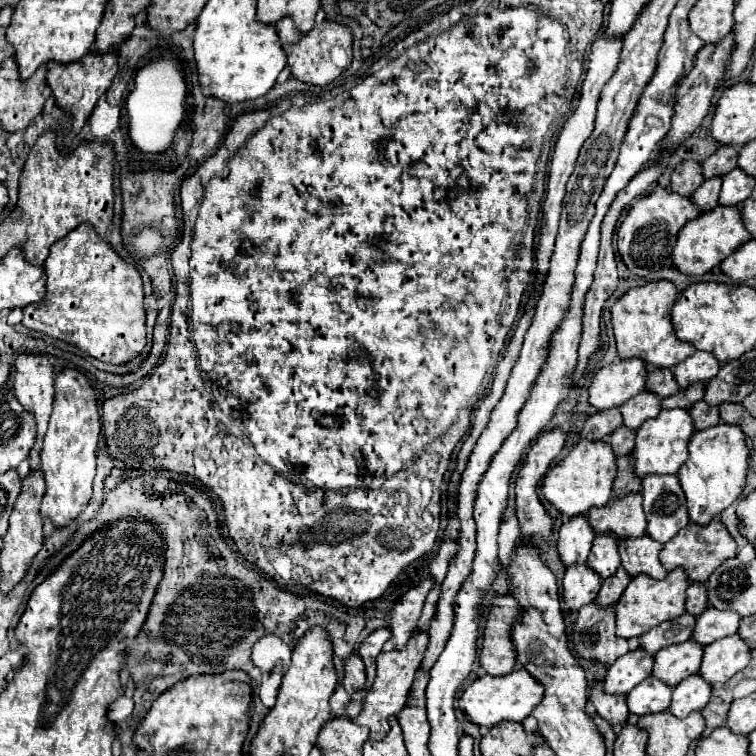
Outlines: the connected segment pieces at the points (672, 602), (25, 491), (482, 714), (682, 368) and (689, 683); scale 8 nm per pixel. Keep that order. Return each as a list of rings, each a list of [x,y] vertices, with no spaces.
[[[673,569],[665,579],[653,579],[649,575],[635,575],[621,599],[617,601],[617,635],[619,637],[641,637],[651,631],[655,625],[663,621],[671,621],[685,611],[685,591],[689,587],[689,579],[685,569]]]
[[[31,471],[21,481],[21,493],[13,505],[13,511],[9,517],[9,529],[3,537],[3,549],[1,549],[1,571],[3,571],[1,589],[3,589],[3,593],[13,589],[23,579],[31,559],[37,555],[37,551],[43,545],[43,517],[39,511],[39,503],[41,503],[43,493],[45,493],[45,481],[43,481],[41,471]]]
[[[519,667],[509,675],[501,675],[501,677],[485,675],[485,677],[479,677],[477,681],[473,681],[461,693],[459,707],[461,707],[461,711],[467,715],[467,719],[471,723],[475,723],[479,727],[481,725],[495,727],[503,719],[507,719],[507,721],[523,721],[525,717],[529,717],[531,711],[543,699],[543,693],[545,693],[543,685],[539,681],[533,681],[533,675],[525,667]]]
[[[697,351],[689,359],[685,359],[679,365],[673,367],[675,379],[677,379],[681,389],[689,387],[689,383],[709,381],[709,379],[713,379],[717,375],[717,371],[719,371],[719,361],[709,351]]]
[[[699,673],[687,677],[673,689],[671,713],[677,717],[687,717],[691,711],[701,711],[707,705],[711,691],[713,687]]]

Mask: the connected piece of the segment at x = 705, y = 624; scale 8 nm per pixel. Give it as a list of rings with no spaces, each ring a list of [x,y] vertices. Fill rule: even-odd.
[[[709,605],[697,619],[693,639],[699,641],[701,645],[709,645],[721,637],[733,635],[739,629],[739,613],[735,611],[721,611]]]

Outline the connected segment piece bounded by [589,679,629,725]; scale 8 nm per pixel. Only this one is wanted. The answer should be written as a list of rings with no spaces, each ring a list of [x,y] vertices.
[[[595,679],[591,689],[589,689],[589,701],[595,705],[597,713],[613,725],[621,725],[629,715],[625,695],[603,693],[603,681],[599,681],[599,679]]]

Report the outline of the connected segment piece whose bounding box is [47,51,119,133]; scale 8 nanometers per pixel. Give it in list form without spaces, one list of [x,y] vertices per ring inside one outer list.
[[[91,51],[81,61],[73,61],[73,63],[53,61],[53,65],[49,65],[47,83],[53,91],[53,95],[57,97],[57,105],[63,107],[63,109],[69,109],[75,115],[75,121],[73,121],[73,131],[75,133],[79,133],[79,129],[85,125],[85,121],[93,113],[93,107],[97,105],[99,97],[109,89],[117,71],[119,71],[117,51],[105,51],[105,53]]]

